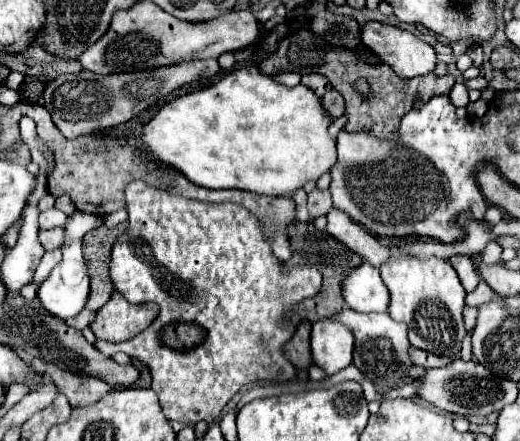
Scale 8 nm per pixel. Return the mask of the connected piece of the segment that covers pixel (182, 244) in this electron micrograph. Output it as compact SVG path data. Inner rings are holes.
M131 181L131 185L127 185L127 189L125 189L125 199L127 199L127 211L129 211L129 227L127 227L127 231L113 245L111 265L109 265L111 279L113 279L115 289L129 303L149 303L149 301L153 301L153 303L159 305L159 315L137 337L133 337L129 341L123 341L123 343L110 343L98 339L95 342L95 347L99 351L103 351L107 357L113 357L117 351L123 351L123 353L127 353L133 359L145 361L149 365L151 377L153 377L153 385L151 387L153 387L153 391L157 393L157 397L161 401L161 407L163 407L165 417L169 421L177 421L177 423L185 423L185 425L195 425L199 421L205 421L205 423L217 421L219 415L221 415L221 411L223 411L223 407L247 383L255 383L255 381L289 381L289 379L293 379L295 377L295 367L283 355L283 345L285 345L285 341L289 341L289 337L293 335L295 329L289 327L283 321L283 317L291 309L291 305L295 305L295 303L299 303L299 301L303 301L307 297L313 297L319 291L319 287L321 287L321 273L317 269L311 269L311 267L295 267L295 269L287 271L283 267L283 263L275 261L275 255L271 253L271 245L269 245L267 237L263 237L263 231L261 231L259 221L255 221L255 217L251 217L251 213L247 213L247 209L243 209L241 205L235 205L235 203L203 203L203 201L191 201L191 199L185 199L185 197L179 197L179 195L171 195L167 191L159 191L159 189L155 189L155 187L151 187L151 185L143 183L143 181ZM175 323L193 323L193 325L201 327L203 333L205 333L203 343L195 345L189 351L178 351L161 343L161 333L163 333L165 327L175 325Z

